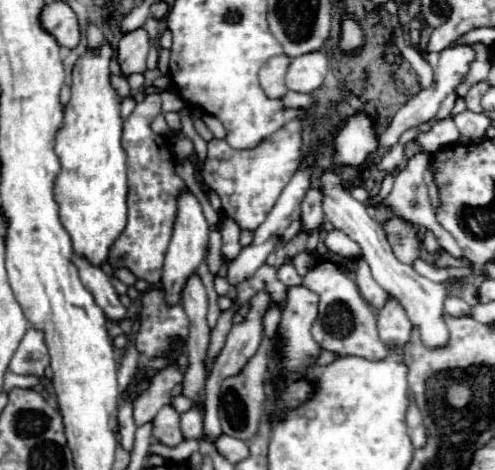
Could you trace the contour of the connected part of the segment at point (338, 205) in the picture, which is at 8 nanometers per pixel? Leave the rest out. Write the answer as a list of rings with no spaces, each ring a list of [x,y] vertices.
[[[327,171],[323,173],[321,177],[321,189],[325,193],[325,199],[323,199],[323,211],[325,211],[325,217],[327,221],[343,231],[349,239],[353,239],[355,243],[359,243],[361,247],[361,253],[363,253],[363,259],[369,263],[371,267],[371,275],[373,279],[391,295],[395,297],[409,321],[419,327],[419,333],[421,333],[421,339],[427,347],[443,347],[449,339],[449,331],[445,327],[445,321],[443,321],[443,301],[445,301],[445,295],[453,289],[451,283],[433,283],[421,275],[417,275],[417,271],[409,265],[403,265],[391,251],[385,235],[383,235],[383,229],[379,223],[375,223],[369,215],[367,215],[367,209],[363,203],[355,201],[343,187],[343,181],[337,173],[333,171]]]

